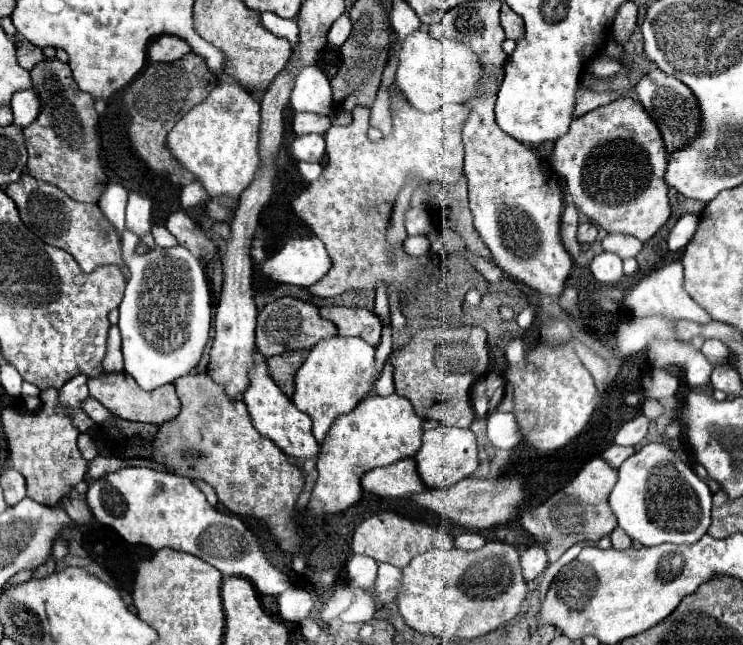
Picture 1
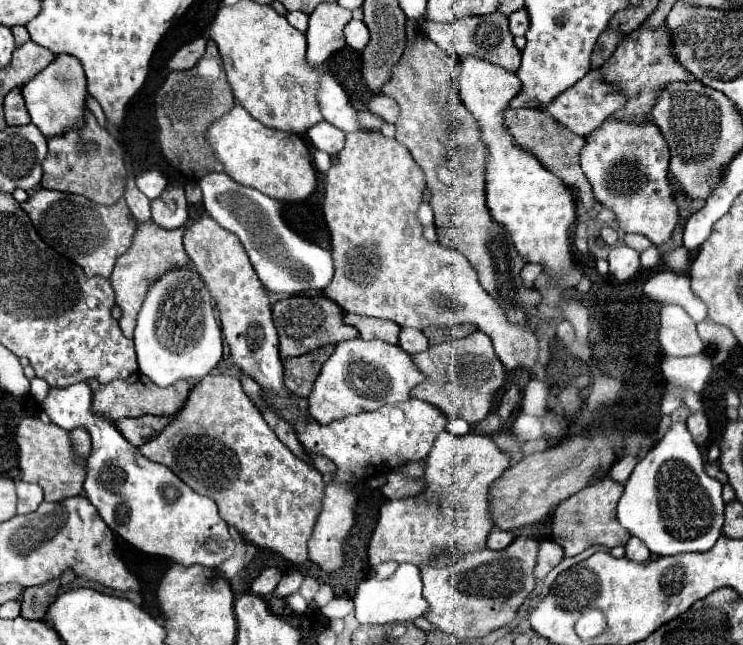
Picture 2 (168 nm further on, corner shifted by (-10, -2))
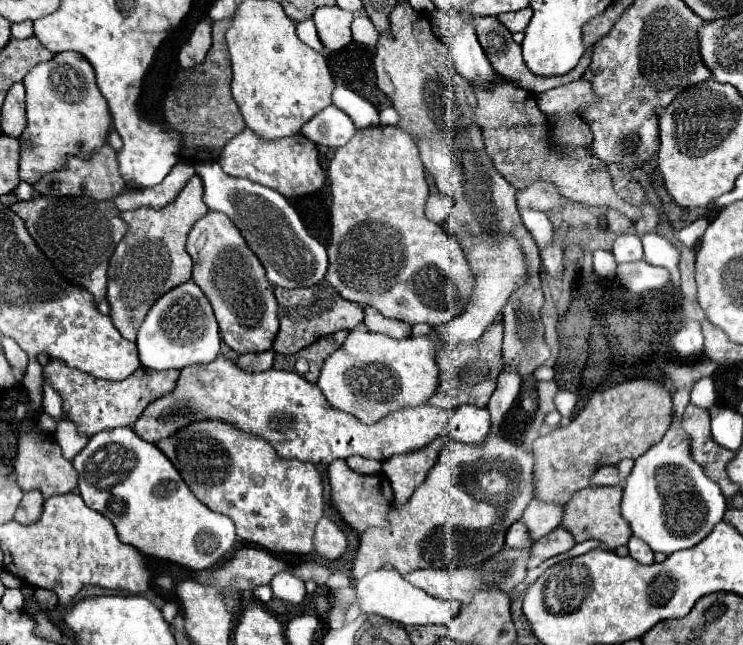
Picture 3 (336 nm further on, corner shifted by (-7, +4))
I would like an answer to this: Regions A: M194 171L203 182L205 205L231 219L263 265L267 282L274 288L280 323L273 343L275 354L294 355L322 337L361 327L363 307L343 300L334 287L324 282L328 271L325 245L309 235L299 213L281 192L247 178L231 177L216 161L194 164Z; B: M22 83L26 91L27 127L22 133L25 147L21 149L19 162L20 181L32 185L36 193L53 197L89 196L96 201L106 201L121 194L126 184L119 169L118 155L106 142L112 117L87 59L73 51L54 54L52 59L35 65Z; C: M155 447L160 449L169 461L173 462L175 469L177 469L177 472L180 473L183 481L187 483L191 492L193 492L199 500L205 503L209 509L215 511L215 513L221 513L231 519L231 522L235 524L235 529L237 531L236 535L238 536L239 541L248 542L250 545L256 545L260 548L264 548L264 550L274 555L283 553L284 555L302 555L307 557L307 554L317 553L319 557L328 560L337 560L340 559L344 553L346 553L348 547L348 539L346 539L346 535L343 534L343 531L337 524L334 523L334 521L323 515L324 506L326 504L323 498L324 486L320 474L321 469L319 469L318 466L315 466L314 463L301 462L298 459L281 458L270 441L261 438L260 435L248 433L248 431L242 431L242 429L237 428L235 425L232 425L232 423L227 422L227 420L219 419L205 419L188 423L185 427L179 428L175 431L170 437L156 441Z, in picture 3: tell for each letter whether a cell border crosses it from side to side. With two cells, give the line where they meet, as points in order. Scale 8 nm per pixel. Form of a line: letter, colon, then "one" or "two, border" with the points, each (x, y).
A: two, border (323, 282), (320, 281), (313, 286), (305, 287), (282, 288), (278, 286), (274, 288)
B: two, border (106, 142), (88, 155), (69, 154), (59, 168), (45, 172), (33, 185)
C: two, border (324, 516), (314, 527), (312, 552)

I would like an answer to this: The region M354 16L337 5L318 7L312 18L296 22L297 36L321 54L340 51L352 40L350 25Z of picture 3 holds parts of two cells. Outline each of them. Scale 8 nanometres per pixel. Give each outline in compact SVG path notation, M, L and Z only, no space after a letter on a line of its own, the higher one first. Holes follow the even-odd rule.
M337 5L318 7L313 12L312 20L317 36L327 53L340 51L351 42L350 25L354 16L352 11L346 11Z
M312 18L296 22L296 32L299 39L309 45L311 49L315 49L315 51L327 55L323 44L319 41L319 36L317 36L317 30Z

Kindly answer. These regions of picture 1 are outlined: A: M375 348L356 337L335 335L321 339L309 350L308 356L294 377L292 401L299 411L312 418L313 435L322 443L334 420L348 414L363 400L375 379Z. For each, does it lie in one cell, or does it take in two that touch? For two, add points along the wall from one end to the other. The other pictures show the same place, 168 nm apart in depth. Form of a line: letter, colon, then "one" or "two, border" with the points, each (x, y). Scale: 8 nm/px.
A: one

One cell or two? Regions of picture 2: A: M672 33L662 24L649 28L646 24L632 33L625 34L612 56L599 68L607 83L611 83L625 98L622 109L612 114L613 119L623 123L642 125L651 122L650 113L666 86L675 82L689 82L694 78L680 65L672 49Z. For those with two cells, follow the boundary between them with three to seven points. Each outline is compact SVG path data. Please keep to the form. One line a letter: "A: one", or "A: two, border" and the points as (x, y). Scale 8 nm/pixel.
A: one

